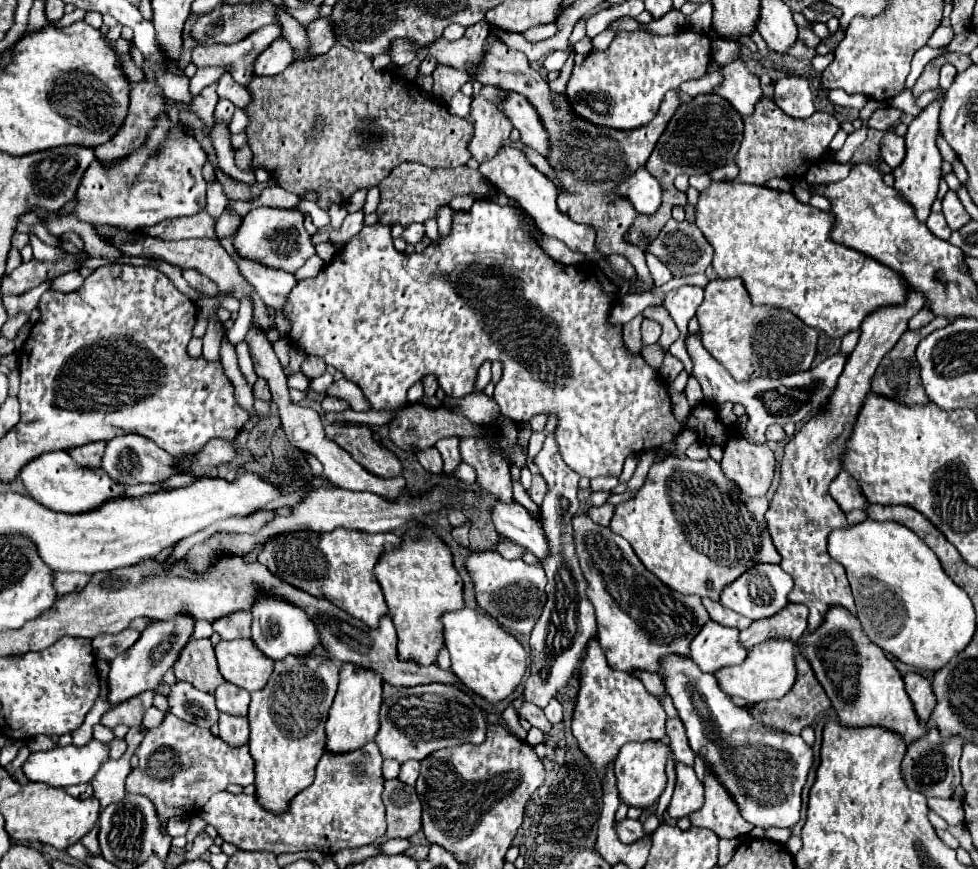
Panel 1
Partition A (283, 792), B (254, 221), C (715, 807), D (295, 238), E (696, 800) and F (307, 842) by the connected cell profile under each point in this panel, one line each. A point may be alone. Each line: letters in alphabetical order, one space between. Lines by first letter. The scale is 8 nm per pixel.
A
B D
C
E
F

